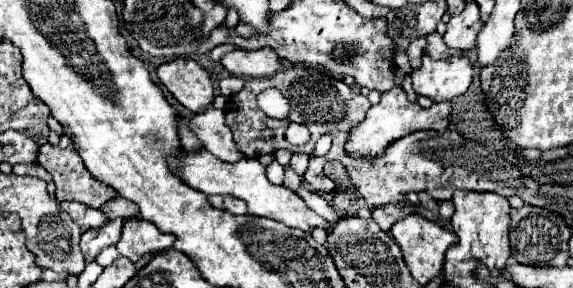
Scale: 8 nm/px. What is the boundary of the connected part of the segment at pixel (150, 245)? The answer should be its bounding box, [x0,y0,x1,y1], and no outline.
[117,218,173,262]

